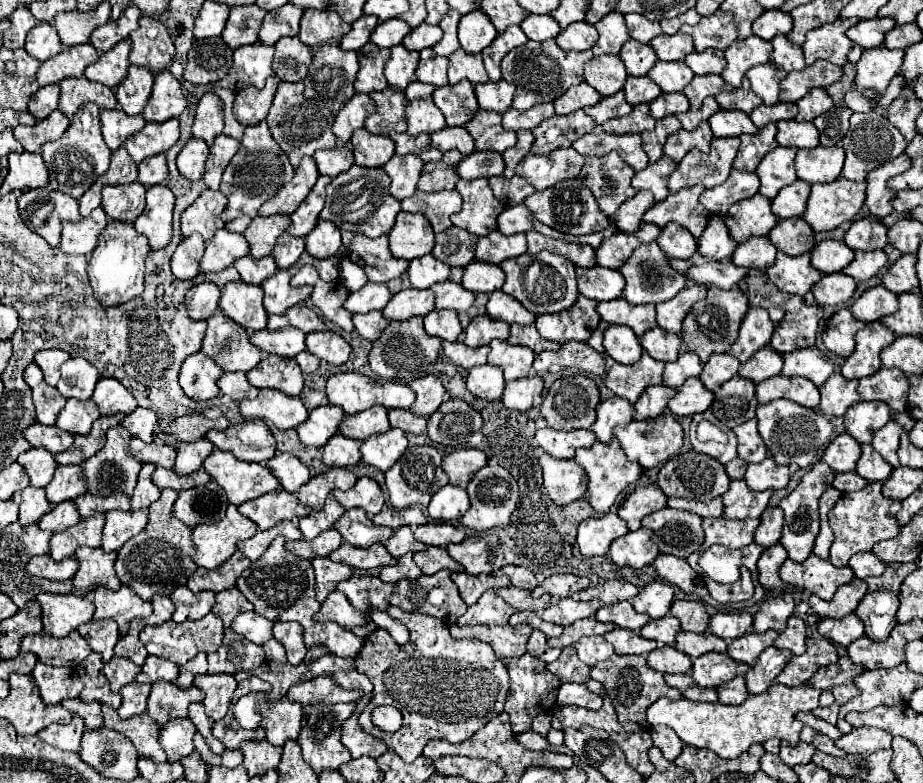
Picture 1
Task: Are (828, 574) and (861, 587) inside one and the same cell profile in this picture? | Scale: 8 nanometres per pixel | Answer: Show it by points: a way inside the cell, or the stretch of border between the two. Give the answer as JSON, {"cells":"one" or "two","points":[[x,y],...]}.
{"cells":"two","points":[[809,594],[816,594],[819,598],[826,601],[832,600],[839,586],[848,584],[855,577]]}

